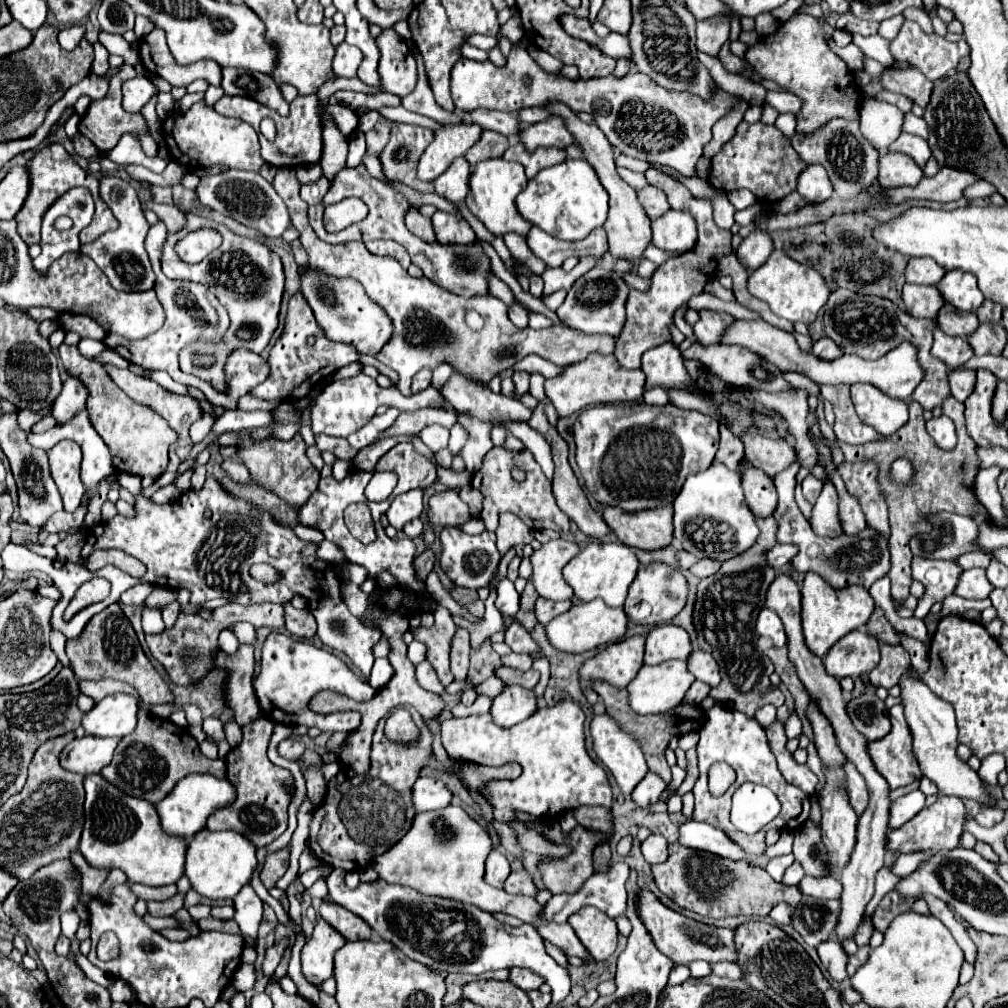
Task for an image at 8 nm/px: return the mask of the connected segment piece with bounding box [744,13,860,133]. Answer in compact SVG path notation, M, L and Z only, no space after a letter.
M796 13L786 23L778 27L772 37L762 37L756 45L748 47L744 59L758 71L764 79L772 79L786 87L790 93L798 95L804 105L798 113L798 133L810 133L826 125L832 117L856 119L858 115L858 85L854 85L852 73L846 63L830 51L824 35L828 25L816 21L812 15Z

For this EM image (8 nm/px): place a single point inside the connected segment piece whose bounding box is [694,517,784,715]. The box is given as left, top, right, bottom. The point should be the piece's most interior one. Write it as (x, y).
(736, 593)

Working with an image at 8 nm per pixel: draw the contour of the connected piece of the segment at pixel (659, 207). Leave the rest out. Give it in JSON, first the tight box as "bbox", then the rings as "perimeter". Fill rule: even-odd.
{"bbox":[638,185,670,219],"perimeter":[[[654,185],[640,189],[638,199],[640,199],[640,203],[646,209],[650,219],[658,219],[660,215],[664,215],[670,209],[670,205],[666,201],[666,193],[660,187],[654,187]]]}

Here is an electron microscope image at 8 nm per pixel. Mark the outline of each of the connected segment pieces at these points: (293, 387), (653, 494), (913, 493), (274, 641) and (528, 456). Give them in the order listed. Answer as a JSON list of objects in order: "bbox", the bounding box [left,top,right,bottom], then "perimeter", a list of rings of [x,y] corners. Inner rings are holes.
[{"bbox":[252,293,358,401],"perimeter":[[[302,293],[292,295],[288,303],[288,315],[286,315],[286,325],[280,335],[280,339],[274,343],[270,349],[268,363],[272,367],[270,379],[256,387],[252,393],[262,399],[280,399],[280,401],[296,401],[300,397],[306,397],[314,385],[318,385],[324,377],[332,375],[334,371],[358,361],[358,353],[354,347],[346,347],[346,343],[326,343],[322,339],[322,331],[316,327],[314,313],[310,311],[310,305],[302,299]],[[316,335],[316,343],[310,345],[308,337]]]},{"bbox":[574,403,718,511],"perimeter":[[[646,403],[634,405],[602,405],[582,411],[574,423],[576,463],[586,481],[590,495],[604,503],[620,507],[622,511],[642,511],[672,503],[680,493],[684,481],[692,473],[706,471],[718,451],[718,423],[698,411],[684,411],[674,405],[650,407]]]},{"bbox":[838,397,994,599],"perimeter":[[[954,397],[946,399],[944,413],[956,425],[957,444],[952,453],[938,451],[938,447],[934,447],[930,435],[926,435],[922,413],[924,413],[924,409],[916,401],[910,401],[910,419],[898,433],[894,433],[886,439],[868,441],[864,445],[848,445],[848,443],[838,441],[838,447],[840,447],[846,461],[876,459],[876,463],[880,467],[880,483],[882,483],[882,491],[886,495],[888,509],[890,509],[890,539],[888,539],[888,543],[890,543],[892,567],[890,567],[888,575],[890,575],[890,581],[892,581],[892,595],[896,599],[906,599],[910,595],[912,553],[910,553],[908,543],[914,535],[930,531],[930,527],[932,527],[930,525],[930,515],[934,515],[938,511],[954,511],[954,513],[962,513],[966,517],[972,517],[972,515],[980,515],[980,511],[982,511],[986,521],[990,525],[994,525],[990,513],[984,511],[984,505],[980,503],[980,499],[974,491],[980,461],[976,454],[977,445],[968,435],[966,423],[964,423],[964,405],[958,403]],[[898,457],[908,457],[912,461],[914,479],[910,483],[896,483],[890,477],[890,465]]]},{"bbox":[254,633,374,733],"perimeter":[[[270,633],[270,637],[266,639],[264,651],[262,651],[262,671],[254,679],[254,689],[264,715],[268,715],[272,721],[284,723],[284,725],[298,723],[298,725],[316,727],[328,733],[354,731],[360,725],[360,713],[346,711],[346,713],[334,713],[334,715],[318,715],[306,707],[308,699],[312,699],[314,693],[322,689],[330,689],[336,693],[344,693],[356,701],[370,701],[374,697],[374,689],[370,687],[370,683],[354,675],[354,671],[350,671],[340,657],[324,649],[318,649],[312,643],[294,641],[282,633]]]},{"bbox":[480,447,570,533],"perimeter":[[[502,447],[490,449],[486,453],[486,477],[482,479],[480,491],[486,497],[486,507],[482,509],[480,517],[486,525],[486,529],[490,529],[490,531],[494,531],[498,527],[498,515],[504,511],[518,515],[532,531],[542,531],[542,529],[552,529],[558,533],[570,531],[570,517],[564,511],[560,511],[560,507],[556,505],[554,495],[550,491],[550,479],[542,473],[540,465],[534,461],[534,457],[528,449],[524,449],[524,451],[506,451]],[[514,465],[520,465],[526,469],[526,473],[528,473],[526,481],[516,483],[510,477],[510,469]]]}]

